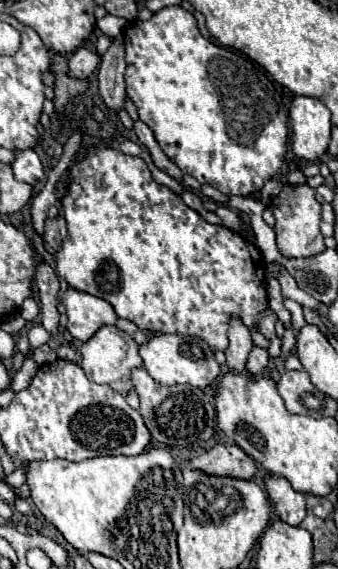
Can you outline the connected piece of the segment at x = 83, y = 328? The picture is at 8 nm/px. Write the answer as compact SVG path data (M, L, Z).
M68 288L62 296L62 304L68 316L68 330L80 342L86 342L100 326L118 320L114 308L106 300L88 292Z

